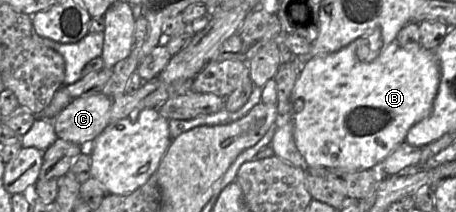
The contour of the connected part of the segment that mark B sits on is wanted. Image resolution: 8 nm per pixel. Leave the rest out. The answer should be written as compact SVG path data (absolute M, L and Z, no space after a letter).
M359 37L359 39L357 38L356 41L351 42L344 48L334 53L315 57L302 66L290 97L290 118L293 125L295 144L308 167L339 168L348 169L350 171L374 169L396 146L405 141L409 129L426 118L432 111L440 79L439 64L434 50L427 50L422 47L420 49L406 49L396 41L393 41L382 50L376 59L371 62L362 62L358 59L356 50L359 45L367 41L368 40Z

